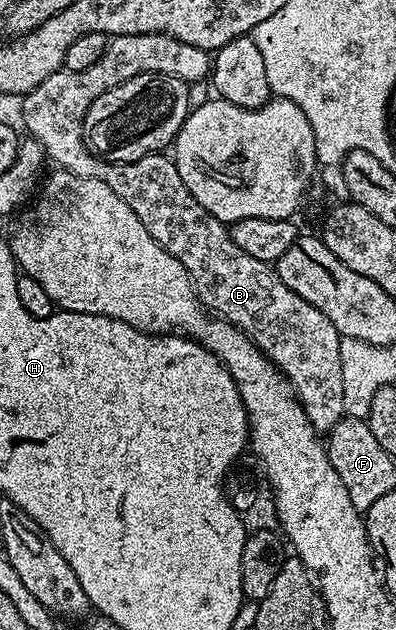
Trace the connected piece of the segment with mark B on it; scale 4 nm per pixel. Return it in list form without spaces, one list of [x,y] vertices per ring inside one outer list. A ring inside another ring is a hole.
[[[117,34],[108,41],[105,52],[101,52],[101,60],[97,64],[85,68],[85,72],[73,72],[69,69],[58,70],[49,80],[41,80],[37,88],[33,88],[28,94],[22,95],[23,122],[27,125],[26,133],[36,138],[41,144],[44,155],[56,163],[56,167],[67,170],[73,176],[85,176],[89,180],[101,180],[101,184],[109,184],[113,192],[133,212],[137,212],[137,220],[145,224],[149,236],[165,248],[185,268],[185,272],[191,278],[192,286],[197,288],[198,297],[204,306],[210,308],[218,317],[226,322],[232,322],[237,329],[243,331],[250,338],[251,343],[265,355],[287,377],[291,387],[295,390],[295,396],[303,406],[305,416],[314,424],[316,431],[330,431],[333,424],[337,424],[344,417],[343,405],[345,404],[345,384],[341,384],[341,335],[335,325],[309,300],[297,296],[293,288],[285,288],[281,280],[275,274],[274,265],[253,260],[253,256],[242,254],[235,249],[230,233],[218,225],[211,224],[208,230],[203,230],[205,215],[201,204],[193,200],[193,192],[185,188],[185,180],[177,172],[174,161],[162,153],[151,154],[136,162],[106,162],[103,158],[91,153],[91,149],[83,142],[83,121],[85,112],[93,104],[97,96],[109,92],[109,88],[117,88],[132,74],[164,74],[165,76],[177,76],[181,81],[188,84],[196,84],[208,77],[211,73],[212,55],[201,48],[193,48],[193,44],[185,44],[168,34]]]

